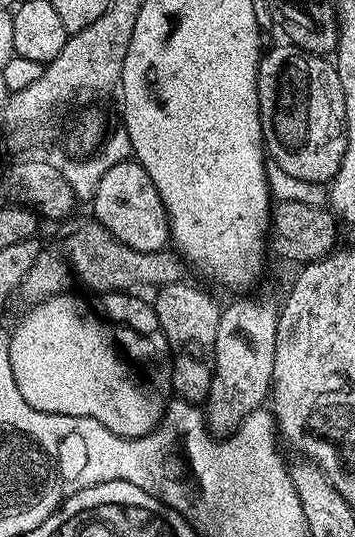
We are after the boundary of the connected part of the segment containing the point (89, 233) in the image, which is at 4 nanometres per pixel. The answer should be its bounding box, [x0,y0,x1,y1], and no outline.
[20,216,188,303]

